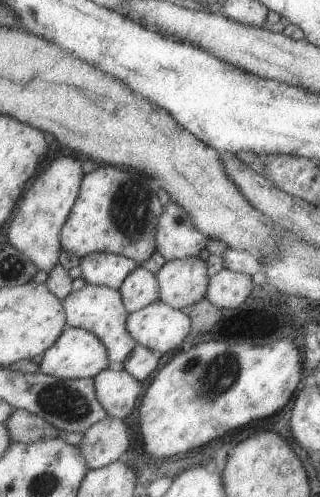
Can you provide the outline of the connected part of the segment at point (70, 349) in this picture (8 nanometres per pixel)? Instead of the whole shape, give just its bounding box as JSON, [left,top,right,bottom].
[39,327,111,379]

